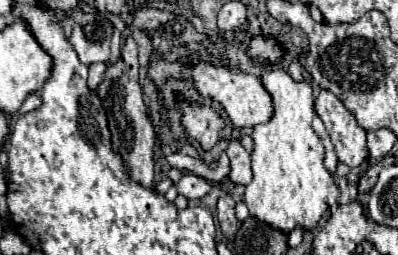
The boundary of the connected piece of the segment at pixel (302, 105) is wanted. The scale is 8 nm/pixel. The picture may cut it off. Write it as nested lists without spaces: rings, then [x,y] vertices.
[[[283,68],[265,70],[261,82],[273,98],[273,118],[265,124],[257,124],[251,134],[255,142],[251,152],[253,180],[245,186],[245,204],[251,216],[277,230],[291,232],[297,226],[309,230],[339,198],[339,188],[323,166],[323,144],[311,128],[315,116],[313,90],[307,80],[295,82]]]

